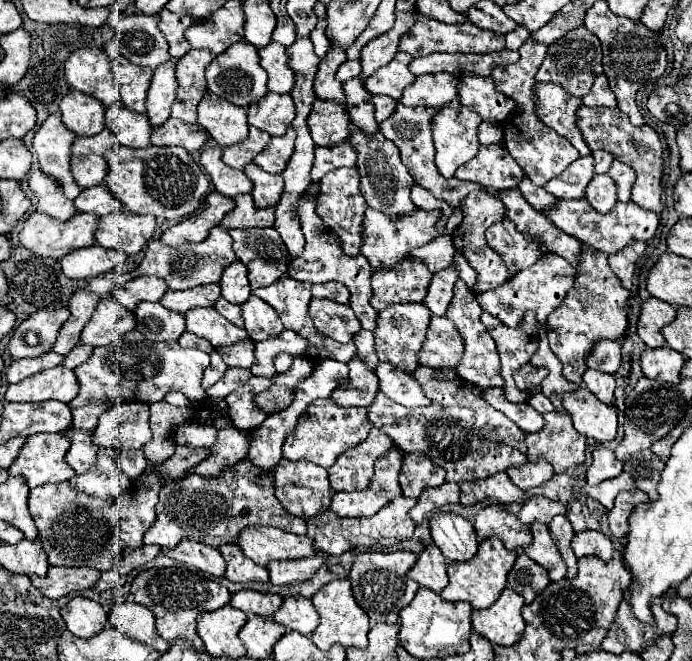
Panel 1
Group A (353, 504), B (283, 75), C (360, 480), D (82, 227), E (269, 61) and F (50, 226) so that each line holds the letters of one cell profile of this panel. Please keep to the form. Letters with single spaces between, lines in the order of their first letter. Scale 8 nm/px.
A
B E
C
D F

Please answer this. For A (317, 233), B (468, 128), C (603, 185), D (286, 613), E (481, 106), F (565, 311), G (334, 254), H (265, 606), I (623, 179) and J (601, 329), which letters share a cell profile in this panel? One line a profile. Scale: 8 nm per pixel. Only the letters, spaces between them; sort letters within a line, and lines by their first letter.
A G
B
C
D
E
F J
H
I

